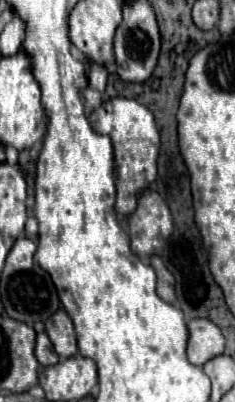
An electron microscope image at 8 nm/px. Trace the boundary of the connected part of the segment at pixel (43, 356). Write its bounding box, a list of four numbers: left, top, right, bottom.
[35,334,59,366]

